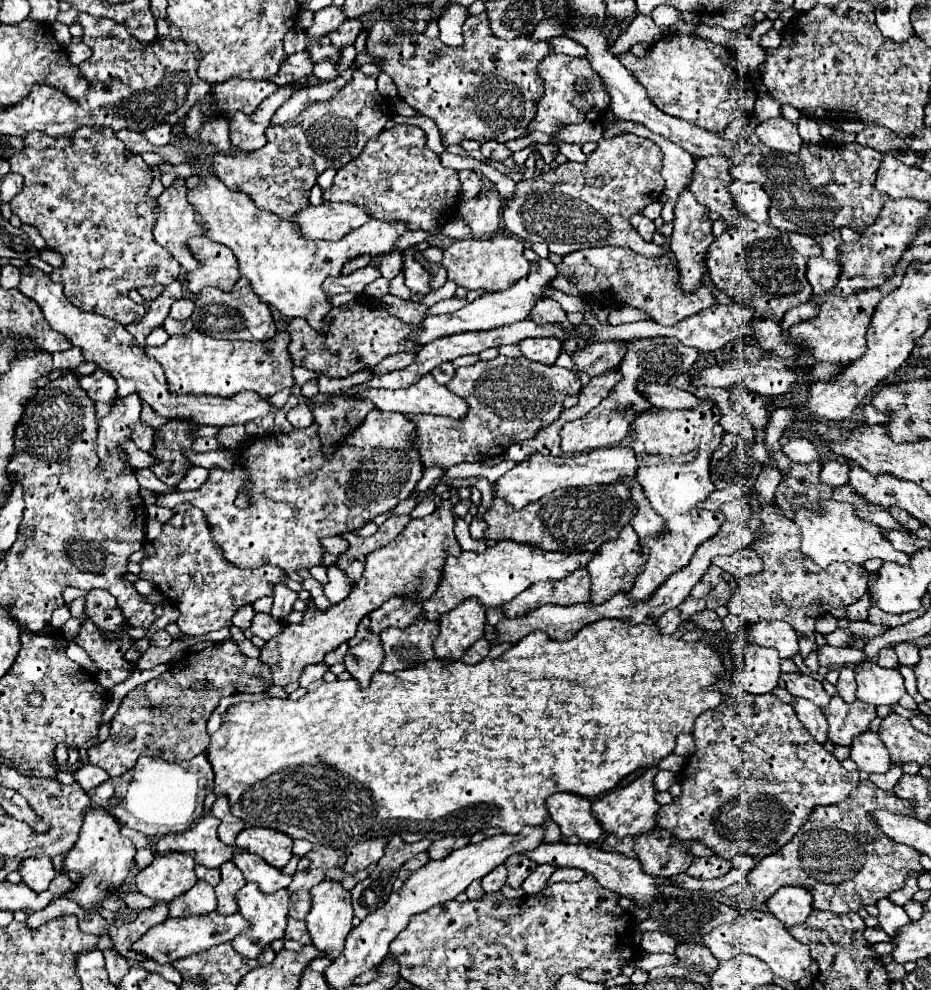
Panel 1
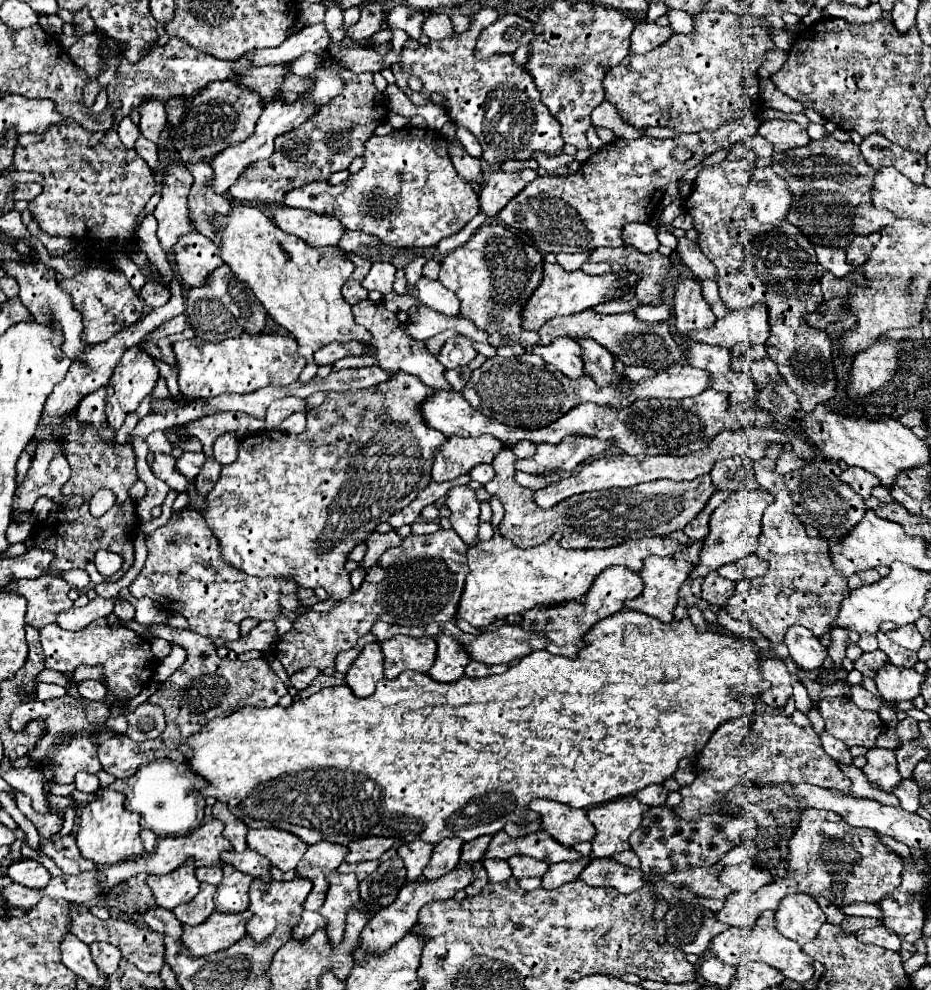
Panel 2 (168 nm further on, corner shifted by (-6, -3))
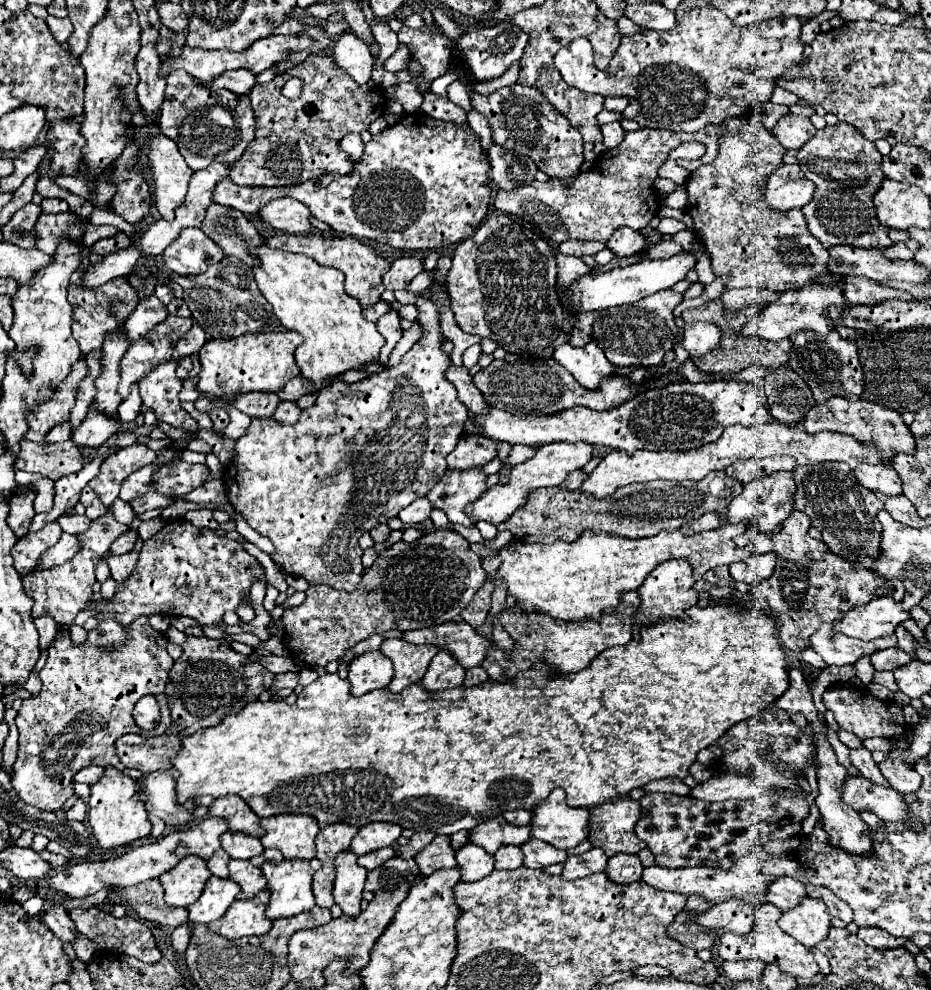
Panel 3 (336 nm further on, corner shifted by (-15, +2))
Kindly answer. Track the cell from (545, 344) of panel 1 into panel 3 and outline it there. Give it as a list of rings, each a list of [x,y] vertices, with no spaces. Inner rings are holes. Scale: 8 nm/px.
[[[594,340],[582,348],[564,342],[554,350],[554,360],[562,364],[588,390],[598,388],[598,382],[604,376],[614,374],[614,364],[604,356]]]

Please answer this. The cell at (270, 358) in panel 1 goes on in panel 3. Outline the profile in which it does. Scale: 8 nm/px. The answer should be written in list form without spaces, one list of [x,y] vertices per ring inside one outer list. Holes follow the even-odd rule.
[[[260,332],[244,334],[238,338],[213,339],[204,344],[198,352],[202,370],[198,374],[196,390],[210,396],[220,396],[226,392],[246,394],[246,392],[278,392],[286,380],[300,374],[300,368],[294,358],[294,350],[302,344],[298,332]]]

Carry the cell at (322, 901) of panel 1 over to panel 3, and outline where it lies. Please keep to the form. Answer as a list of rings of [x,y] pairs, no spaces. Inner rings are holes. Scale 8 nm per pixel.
[[[350,850],[338,856],[336,862],[336,880],[334,880],[334,900],[342,908],[346,916],[358,916],[360,914],[360,902],[362,902],[362,890],[368,876],[368,870],[356,864],[356,854]]]

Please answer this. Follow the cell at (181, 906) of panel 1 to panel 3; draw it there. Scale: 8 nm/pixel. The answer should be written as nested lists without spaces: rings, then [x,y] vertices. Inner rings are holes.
[[[210,878],[200,900],[196,900],[196,904],[188,906],[190,912],[190,922],[200,922],[200,924],[208,924],[218,920],[220,916],[224,916],[224,912],[228,910],[228,906],[236,900],[240,892],[240,886],[236,886],[230,878]]]

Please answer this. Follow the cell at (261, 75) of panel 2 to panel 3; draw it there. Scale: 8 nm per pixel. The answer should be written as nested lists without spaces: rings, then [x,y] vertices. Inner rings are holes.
[[[236,70],[236,72],[226,72],[224,76],[220,76],[216,82],[206,84],[208,88],[228,88],[236,94],[248,94],[250,88],[254,88],[256,84],[256,74],[248,72],[248,70]]]

